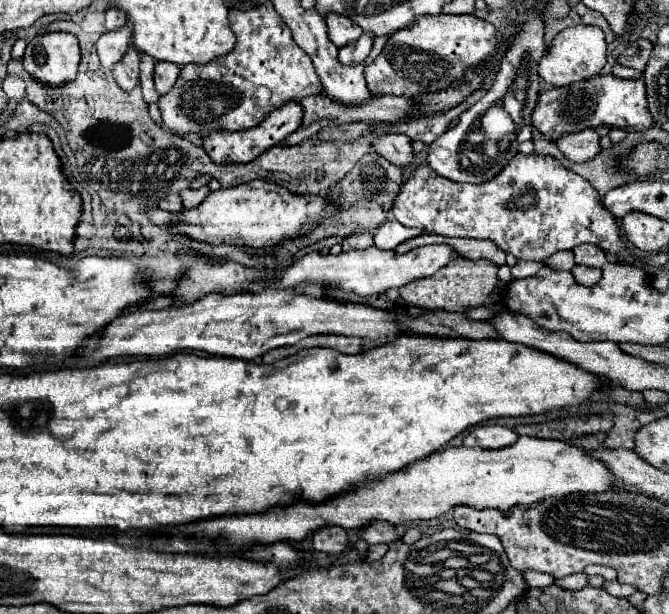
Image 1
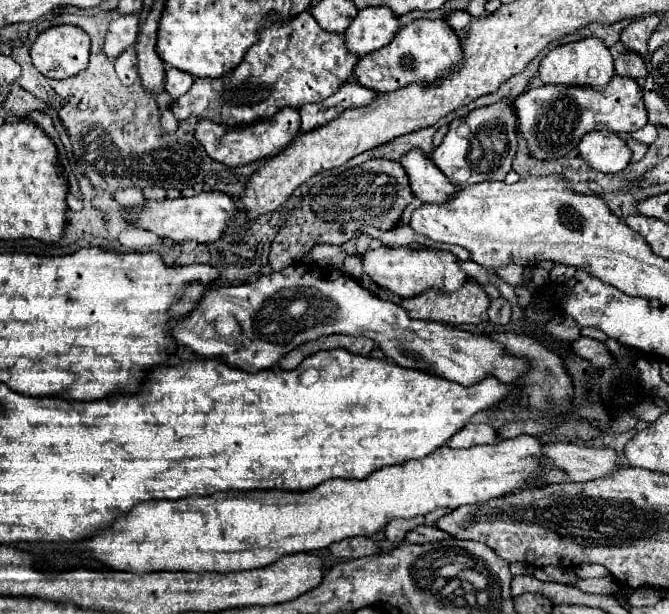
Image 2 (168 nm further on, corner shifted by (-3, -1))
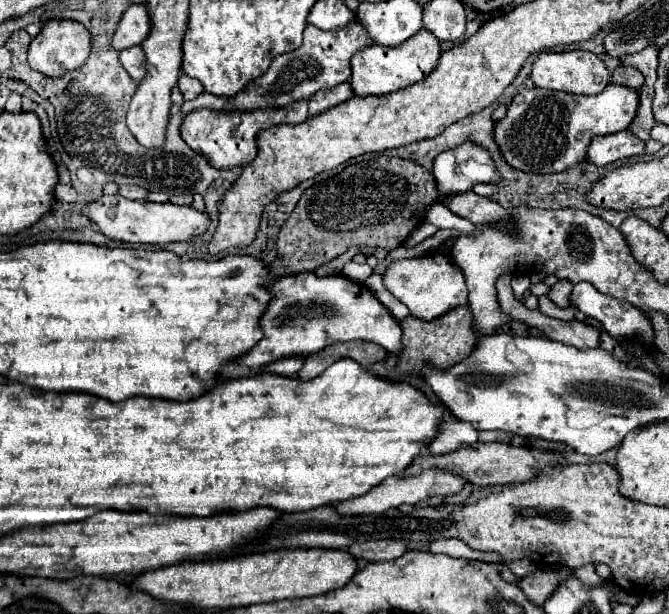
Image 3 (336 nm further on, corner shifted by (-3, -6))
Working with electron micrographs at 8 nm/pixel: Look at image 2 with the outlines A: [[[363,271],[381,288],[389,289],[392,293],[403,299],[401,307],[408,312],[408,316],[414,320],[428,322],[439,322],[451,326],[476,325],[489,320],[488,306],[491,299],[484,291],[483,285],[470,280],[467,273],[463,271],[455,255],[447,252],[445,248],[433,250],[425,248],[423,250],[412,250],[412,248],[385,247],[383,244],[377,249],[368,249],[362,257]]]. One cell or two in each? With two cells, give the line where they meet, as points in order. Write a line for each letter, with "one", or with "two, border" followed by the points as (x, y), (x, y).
A: two, border (469, 280), (451, 292), (439, 292), (434, 289), (428, 289), (403, 300)

